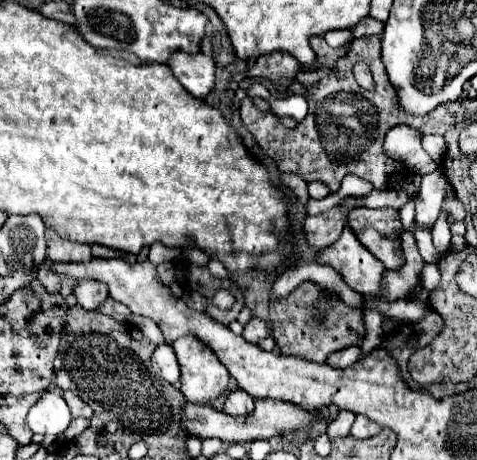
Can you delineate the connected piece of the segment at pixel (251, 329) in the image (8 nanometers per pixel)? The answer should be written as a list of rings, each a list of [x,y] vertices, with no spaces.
[[[252,318],[246,326],[244,326],[244,332],[242,332],[242,338],[250,344],[258,344],[262,338],[268,336],[268,330],[266,330],[266,324],[258,318]]]

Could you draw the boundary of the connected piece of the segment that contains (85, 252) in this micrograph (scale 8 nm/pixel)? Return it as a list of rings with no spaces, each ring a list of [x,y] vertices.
[[[46,230],[46,242],[48,242],[46,258],[50,262],[90,262],[92,260],[90,246],[66,242],[64,238],[58,238],[54,230]]]

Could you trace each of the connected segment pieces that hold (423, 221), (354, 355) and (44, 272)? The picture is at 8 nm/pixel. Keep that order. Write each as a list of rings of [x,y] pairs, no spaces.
[[[436,170],[434,174],[422,176],[422,186],[418,196],[414,198],[416,204],[416,222],[420,226],[432,226],[440,214],[442,200],[446,196],[446,176]]]
[[[348,346],[348,348],[344,348],[344,350],[334,352],[334,354],[328,358],[326,364],[334,366],[334,368],[348,368],[348,366],[352,366],[352,364],[358,360],[358,356],[360,356],[360,346]]]
[[[42,264],[42,266],[38,268],[38,280],[40,280],[42,286],[44,286],[46,290],[50,290],[52,294],[56,294],[56,292],[60,290],[60,276],[58,276],[58,274],[52,274],[46,264]]]

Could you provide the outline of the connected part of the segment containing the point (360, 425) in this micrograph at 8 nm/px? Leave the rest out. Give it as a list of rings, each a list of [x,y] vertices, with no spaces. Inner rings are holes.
[[[356,416],[350,434],[352,434],[354,438],[372,438],[372,436],[376,436],[380,430],[382,430],[382,428],[380,428],[376,422],[370,422],[370,418],[366,418],[366,416]]]

